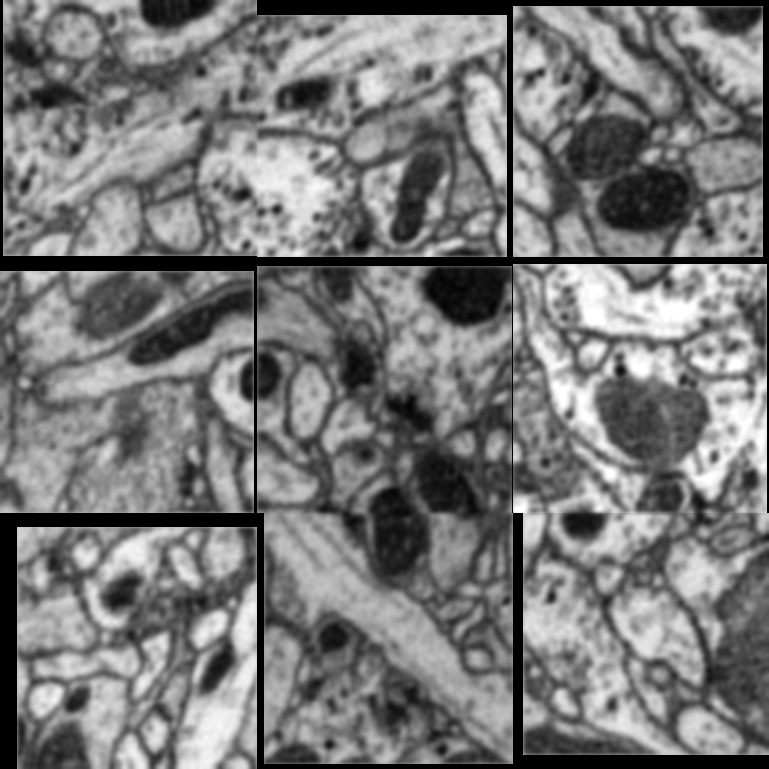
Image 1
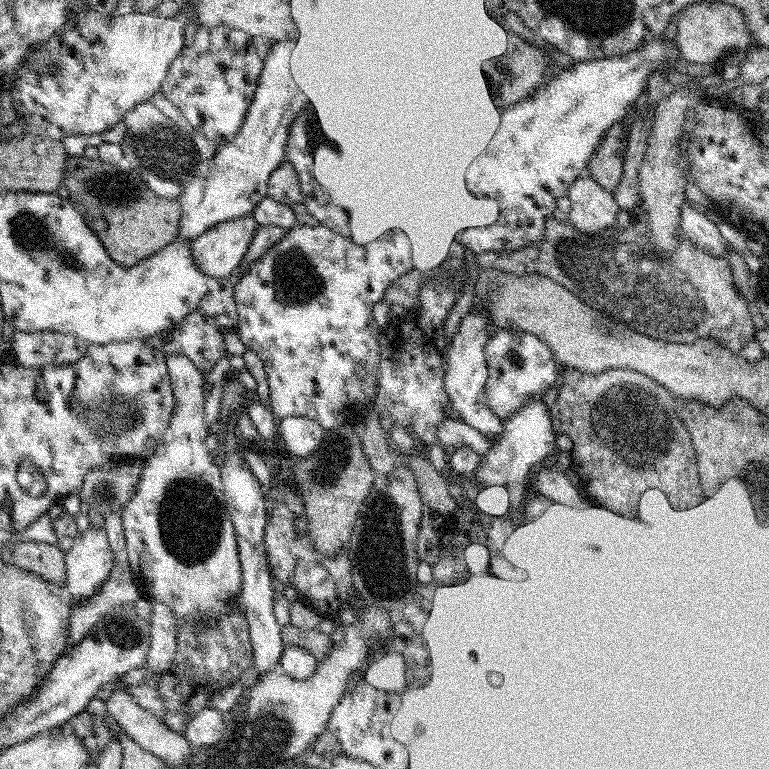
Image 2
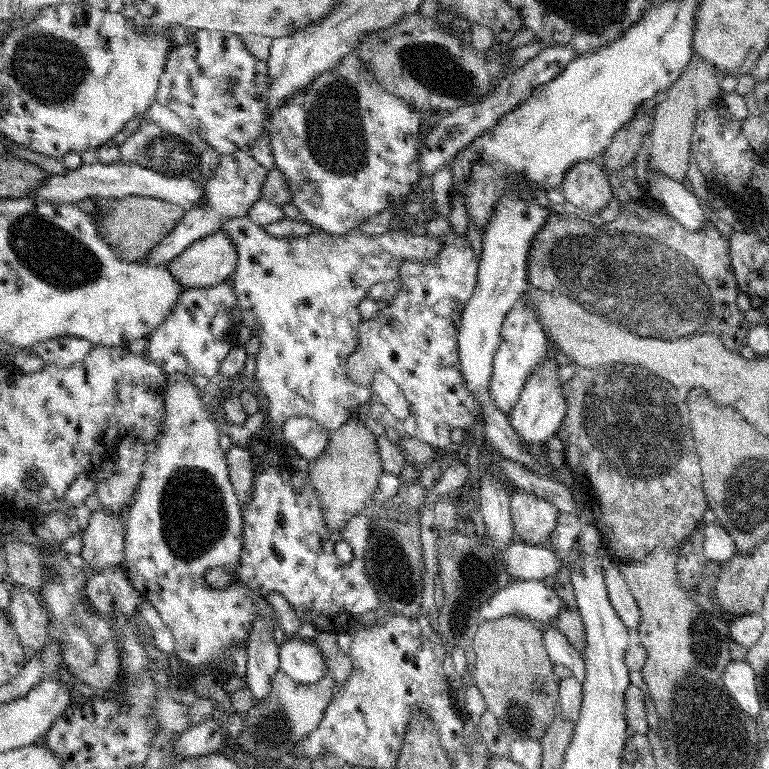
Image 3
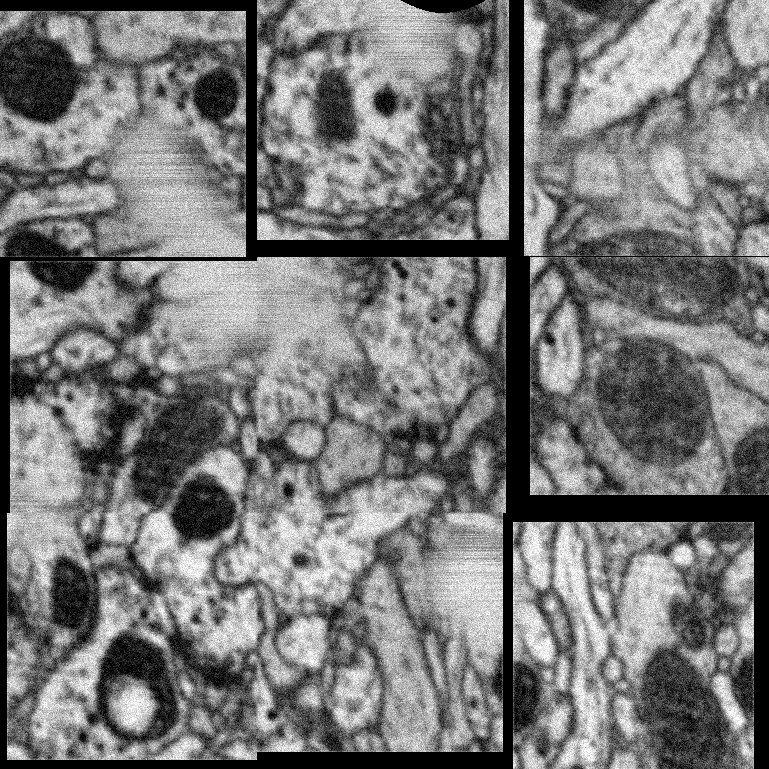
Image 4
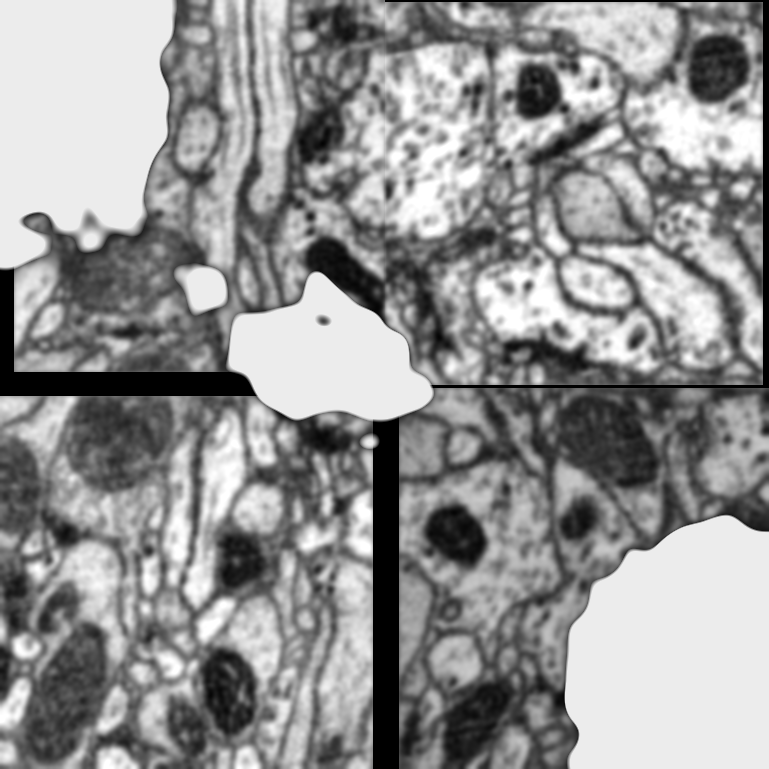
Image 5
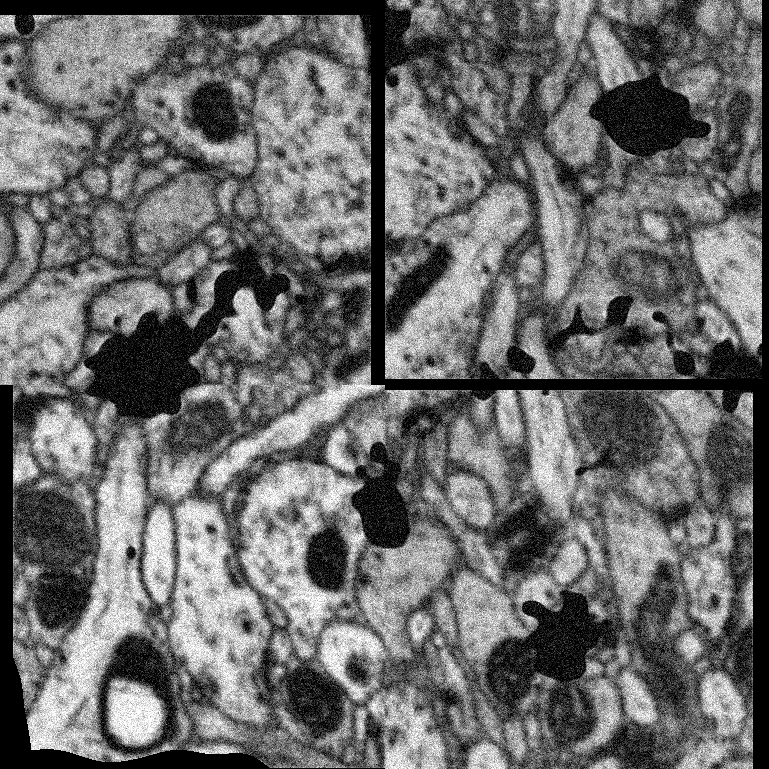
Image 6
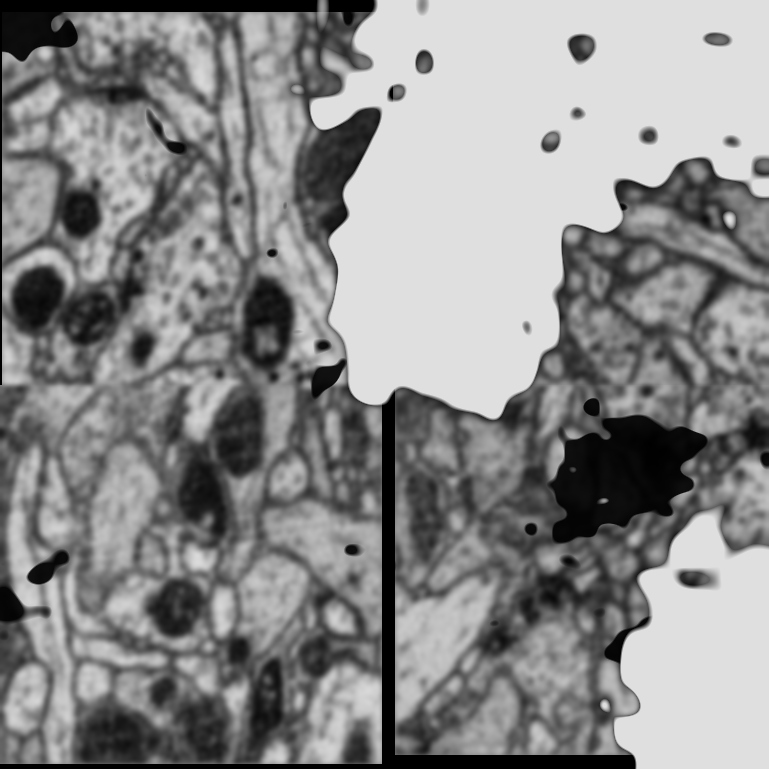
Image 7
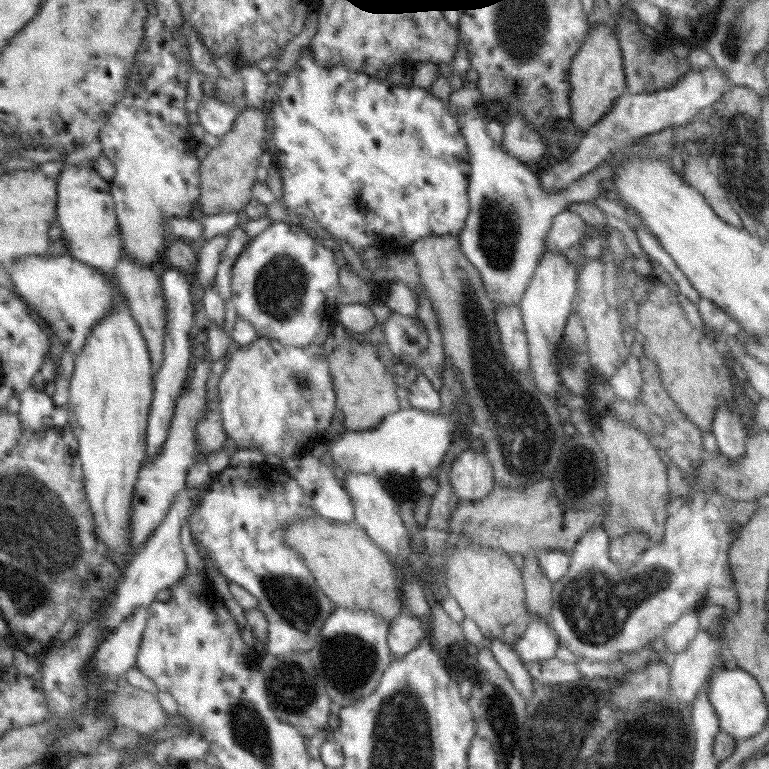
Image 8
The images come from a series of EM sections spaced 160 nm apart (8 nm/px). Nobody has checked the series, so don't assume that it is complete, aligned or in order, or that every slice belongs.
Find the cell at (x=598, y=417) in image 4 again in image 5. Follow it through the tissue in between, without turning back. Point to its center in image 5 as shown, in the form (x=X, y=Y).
(x=108, y=477)

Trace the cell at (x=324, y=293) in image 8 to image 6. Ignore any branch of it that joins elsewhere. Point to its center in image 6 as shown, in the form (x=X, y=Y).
(x=247, y=318)

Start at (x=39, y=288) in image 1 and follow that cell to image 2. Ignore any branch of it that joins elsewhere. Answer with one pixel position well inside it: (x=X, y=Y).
(x=696, y=225)

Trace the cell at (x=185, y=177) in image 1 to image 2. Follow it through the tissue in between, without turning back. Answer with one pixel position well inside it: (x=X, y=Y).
(x=607, y=166)

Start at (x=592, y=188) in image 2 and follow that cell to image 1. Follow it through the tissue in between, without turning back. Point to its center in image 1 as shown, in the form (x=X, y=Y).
(x=176, y=224)

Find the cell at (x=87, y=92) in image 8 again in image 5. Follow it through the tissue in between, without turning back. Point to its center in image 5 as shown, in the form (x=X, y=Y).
(x=617, y=15)

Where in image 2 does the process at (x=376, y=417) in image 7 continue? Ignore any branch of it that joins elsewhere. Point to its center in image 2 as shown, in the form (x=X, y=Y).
(x=333, y=482)

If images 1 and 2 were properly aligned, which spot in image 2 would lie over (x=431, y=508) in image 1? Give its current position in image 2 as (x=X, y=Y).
(x=336, y=498)

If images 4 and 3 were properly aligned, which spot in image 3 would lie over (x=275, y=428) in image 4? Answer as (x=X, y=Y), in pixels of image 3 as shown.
(x=282, y=429)

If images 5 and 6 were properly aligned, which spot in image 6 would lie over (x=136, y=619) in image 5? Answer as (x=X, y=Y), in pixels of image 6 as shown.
(x=603, y=613)

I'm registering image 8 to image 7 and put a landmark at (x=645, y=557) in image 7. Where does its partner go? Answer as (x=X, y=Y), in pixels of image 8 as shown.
(x=518, y=187)

